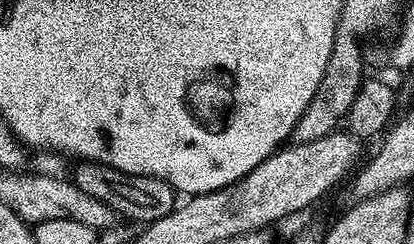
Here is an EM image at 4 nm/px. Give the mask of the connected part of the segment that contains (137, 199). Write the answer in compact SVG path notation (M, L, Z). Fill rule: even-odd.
M83 161L75 164L76 172L70 175L73 183L82 189L102 205L109 207L117 216L124 219L133 219L139 225L147 225L166 217L178 206L178 193L166 181L149 175L131 175L122 173L110 165L101 163L85 163Z

